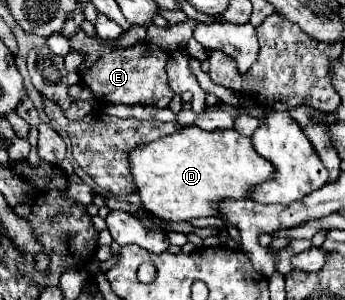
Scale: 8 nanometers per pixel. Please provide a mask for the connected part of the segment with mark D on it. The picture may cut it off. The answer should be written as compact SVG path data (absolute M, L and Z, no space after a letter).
M198 125L138 145L128 155L136 193L146 211L166 221L190 221L194 217L214 217L214 203L220 199L248 199L254 185L272 177L274 167L260 157L250 137L226 131L204 131Z

